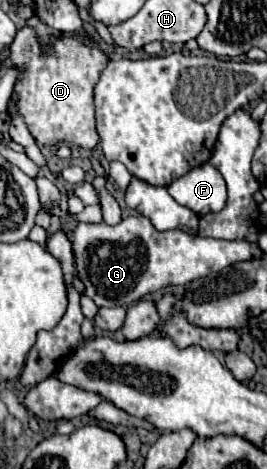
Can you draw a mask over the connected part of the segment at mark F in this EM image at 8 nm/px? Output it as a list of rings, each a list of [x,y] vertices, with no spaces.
[[[210,163],[188,171],[186,175],[170,183],[166,189],[178,203],[190,207],[198,215],[220,211],[228,199],[224,179],[220,171]]]

